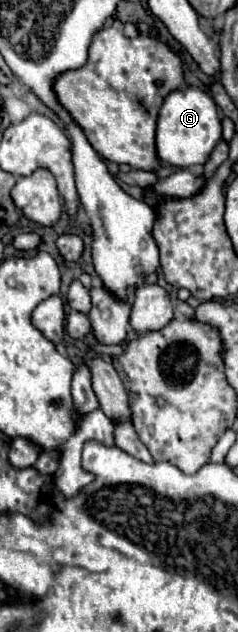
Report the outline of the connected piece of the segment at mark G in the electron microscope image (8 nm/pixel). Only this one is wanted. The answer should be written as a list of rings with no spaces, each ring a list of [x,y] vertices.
[[[199,88],[171,92],[159,112],[157,122],[157,158],[175,168],[205,164],[215,144],[221,140],[221,120],[213,98]]]

